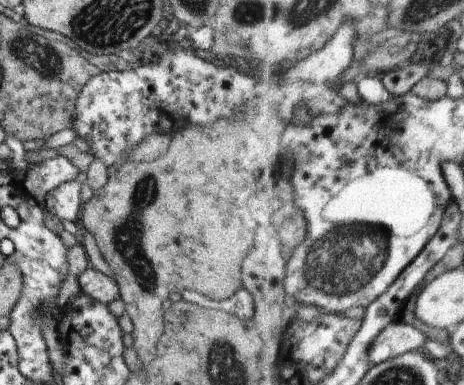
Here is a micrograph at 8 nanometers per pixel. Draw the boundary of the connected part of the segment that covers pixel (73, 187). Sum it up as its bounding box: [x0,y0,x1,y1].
[45,180,82,223]

